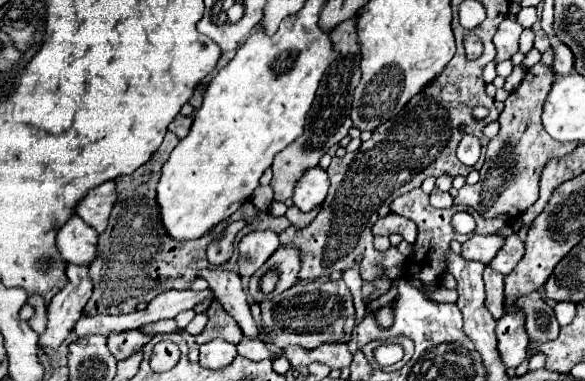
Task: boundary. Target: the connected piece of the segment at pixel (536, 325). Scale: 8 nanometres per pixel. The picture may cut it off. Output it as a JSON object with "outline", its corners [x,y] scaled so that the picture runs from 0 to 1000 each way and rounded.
{"outline":[[[920,764],[889,780],[882,806],[899,816],[899,864],[906,895],[944,895],[954,885],[957,848],[950,843],[947,806],[937,801]]]}

